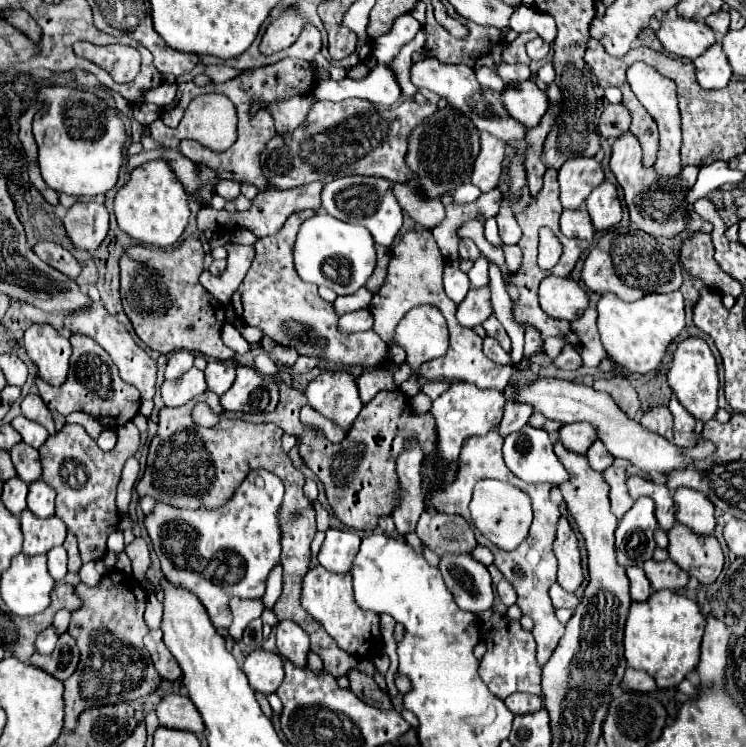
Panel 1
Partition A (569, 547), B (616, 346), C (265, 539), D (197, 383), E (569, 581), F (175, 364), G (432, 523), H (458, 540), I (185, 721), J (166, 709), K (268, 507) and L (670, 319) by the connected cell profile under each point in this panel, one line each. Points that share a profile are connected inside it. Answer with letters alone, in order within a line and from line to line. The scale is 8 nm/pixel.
A E
B L
C K
D
F
G H
I J

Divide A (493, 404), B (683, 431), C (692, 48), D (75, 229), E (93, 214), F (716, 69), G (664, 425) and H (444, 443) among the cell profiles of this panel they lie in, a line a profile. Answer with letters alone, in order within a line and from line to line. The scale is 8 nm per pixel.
A H
B
C
D E
F
G

